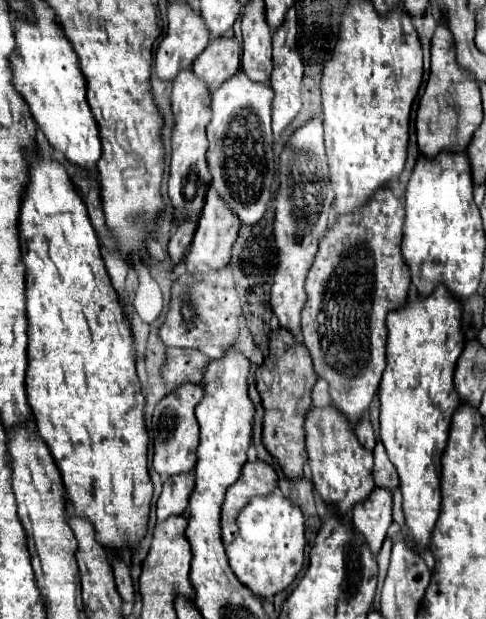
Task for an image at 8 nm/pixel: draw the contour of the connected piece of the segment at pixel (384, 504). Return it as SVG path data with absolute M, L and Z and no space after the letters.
M375 487L367 505L355 505L353 529L365 537L365 543L373 555L379 553L391 523L391 493L387 489Z

